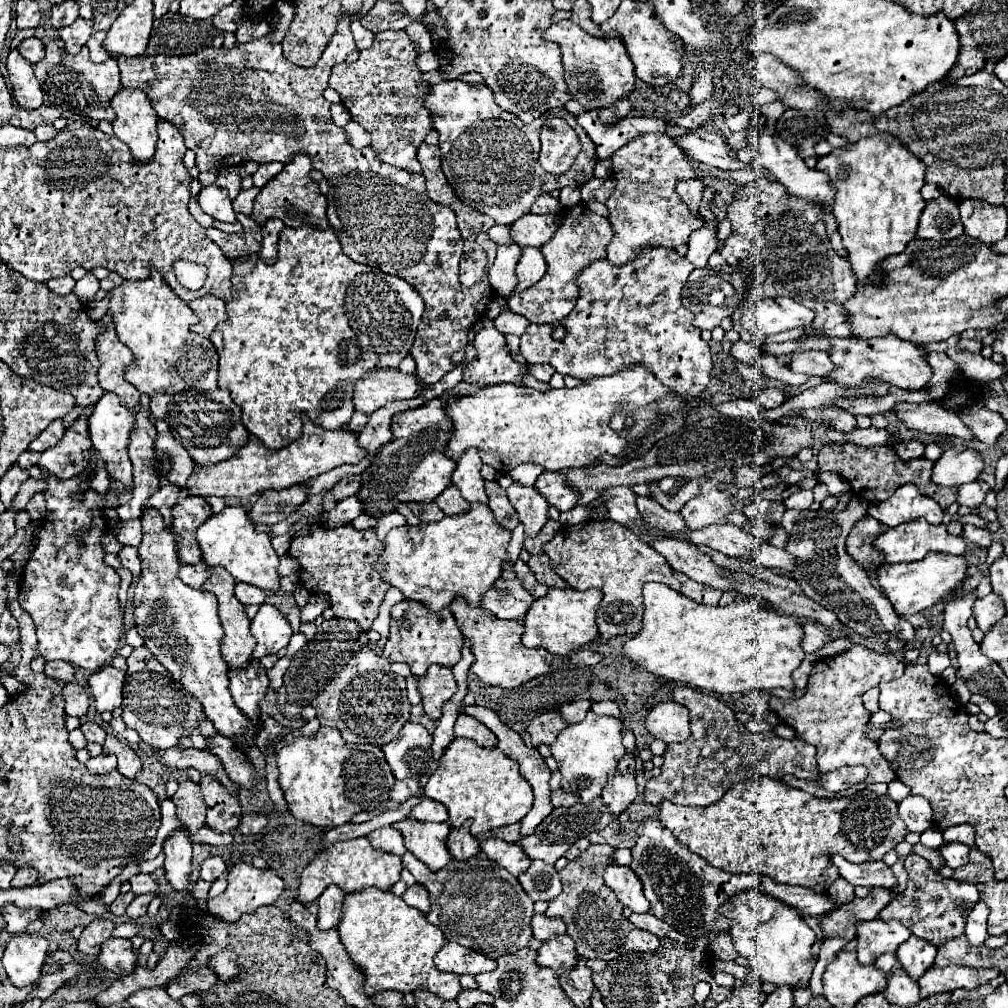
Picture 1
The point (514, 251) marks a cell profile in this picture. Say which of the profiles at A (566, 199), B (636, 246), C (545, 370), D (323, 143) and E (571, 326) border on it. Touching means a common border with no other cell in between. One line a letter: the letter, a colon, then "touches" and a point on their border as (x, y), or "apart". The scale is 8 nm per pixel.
A: apart
B: apart
C: apart
D: touches (491, 286)
E: apart

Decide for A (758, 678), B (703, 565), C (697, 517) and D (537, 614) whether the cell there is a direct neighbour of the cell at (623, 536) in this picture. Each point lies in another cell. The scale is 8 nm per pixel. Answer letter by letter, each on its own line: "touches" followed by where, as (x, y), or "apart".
A: touches (673, 590)
B: touches (682, 572)
C: apart
D: touches (597, 605)

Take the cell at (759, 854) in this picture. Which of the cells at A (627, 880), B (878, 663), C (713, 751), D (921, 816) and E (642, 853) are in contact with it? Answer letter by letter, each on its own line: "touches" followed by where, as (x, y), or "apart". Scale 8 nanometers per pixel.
A: apart
B: touches (852, 794)
C: touches (723, 793)
D: touches (901, 818)
E: touches (699, 854)

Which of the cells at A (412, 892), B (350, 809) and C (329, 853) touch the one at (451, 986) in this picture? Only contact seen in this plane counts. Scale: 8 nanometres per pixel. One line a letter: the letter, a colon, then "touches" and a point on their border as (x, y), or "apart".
A: touches (412, 906)
B: apart
C: touches (368, 888)

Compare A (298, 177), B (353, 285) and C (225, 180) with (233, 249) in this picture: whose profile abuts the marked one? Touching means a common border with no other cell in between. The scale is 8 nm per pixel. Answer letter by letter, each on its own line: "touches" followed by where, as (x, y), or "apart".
A: touches (255, 221)
B: touches (245, 255)
C: apart

